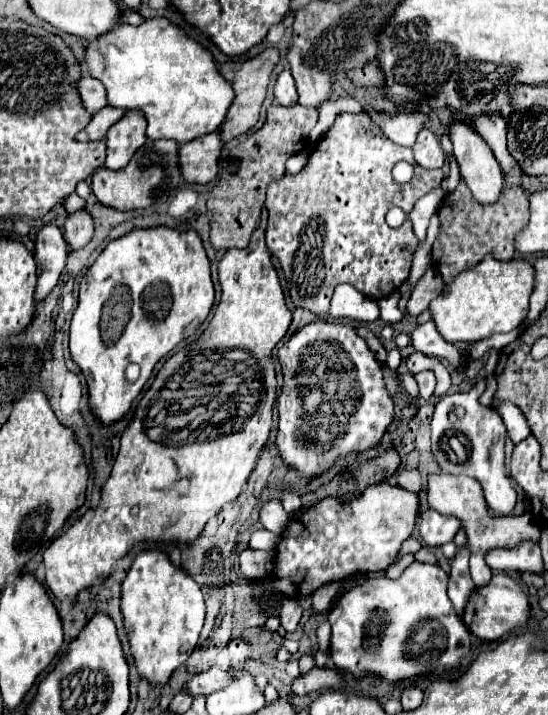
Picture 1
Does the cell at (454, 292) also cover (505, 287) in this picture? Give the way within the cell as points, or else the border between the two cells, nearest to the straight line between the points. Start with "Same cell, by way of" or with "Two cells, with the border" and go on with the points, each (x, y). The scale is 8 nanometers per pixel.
Same cell, by way of (498, 312)

